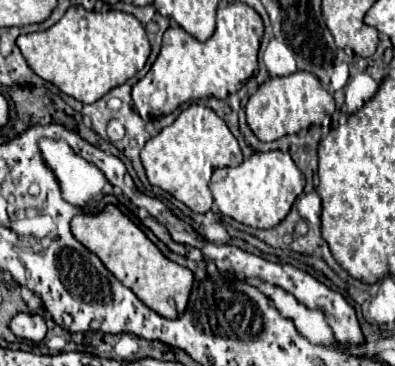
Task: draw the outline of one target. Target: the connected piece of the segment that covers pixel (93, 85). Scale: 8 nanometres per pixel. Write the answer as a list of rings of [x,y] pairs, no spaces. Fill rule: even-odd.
[[[70,6],[48,30],[20,34],[18,48],[40,78],[52,82],[82,104],[92,104],[114,86],[124,84],[144,68],[151,53],[144,26],[132,14],[118,10],[90,12],[82,6]]]

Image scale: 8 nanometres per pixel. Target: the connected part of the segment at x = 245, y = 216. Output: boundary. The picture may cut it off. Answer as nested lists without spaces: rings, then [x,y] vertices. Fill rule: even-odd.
[[[254,152],[240,166],[218,168],[212,172],[210,192],[214,204],[224,216],[234,218],[236,222],[254,226],[254,228],[274,228],[290,212],[296,196],[304,190],[304,176],[290,158],[290,154],[274,152]]]

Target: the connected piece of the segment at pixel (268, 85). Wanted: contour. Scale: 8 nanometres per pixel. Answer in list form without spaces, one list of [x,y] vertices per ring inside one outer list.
[[[294,72],[282,78],[266,80],[248,100],[246,104],[246,120],[252,132],[262,142],[278,140],[286,134],[296,134],[302,128],[314,125],[330,126],[332,112],[334,112],[334,98],[332,94],[312,76],[310,72]]]

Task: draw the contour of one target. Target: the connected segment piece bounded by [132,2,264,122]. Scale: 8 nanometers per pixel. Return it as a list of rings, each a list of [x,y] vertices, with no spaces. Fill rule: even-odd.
[[[230,2],[218,8],[216,32],[206,42],[198,42],[180,26],[170,26],[164,32],[162,50],[156,62],[152,64],[148,74],[132,88],[132,100],[142,120],[148,122],[158,116],[166,116],[174,112],[180,104],[190,100],[200,100],[206,96],[226,98],[232,92],[238,92],[240,86],[258,70],[256,56],[262,34],[264,24],[260,14],[244,2]],[[158,90],[166,92],[166,104],[162,108],[152,108],[150,100],[152,94]]]

